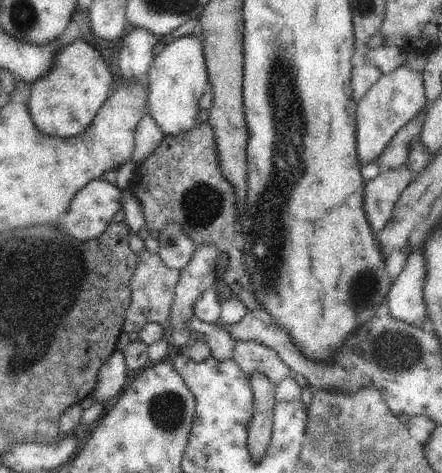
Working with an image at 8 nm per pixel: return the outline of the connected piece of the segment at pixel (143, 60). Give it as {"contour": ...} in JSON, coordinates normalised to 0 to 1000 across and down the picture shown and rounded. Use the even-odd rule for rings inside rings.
{"contour":[[[434,38],[425,47],[416,47],[412,55],[403,55],[382,72],[371,76],[353,76],[348,70],[333,66],[328,59],[303,57],[290,61],[278,76],[269,101],[267,150],[276,167],[301,167],[310,156],[330,152],[344,135],[348,101],[355,93],[371,97],[385,95],[403,80],[425,74],[443,74],[466,114],[462,89],[457,85],[457,55],[450,38]]]}

